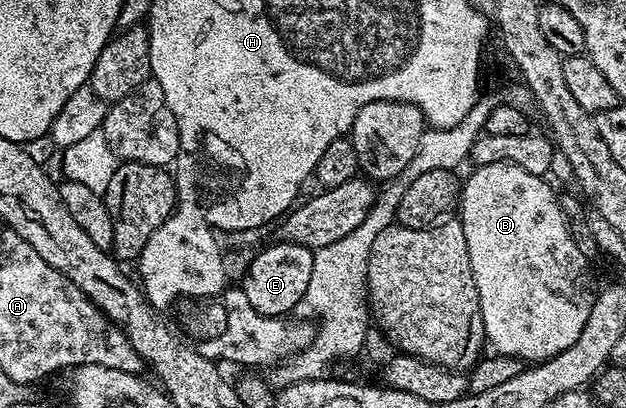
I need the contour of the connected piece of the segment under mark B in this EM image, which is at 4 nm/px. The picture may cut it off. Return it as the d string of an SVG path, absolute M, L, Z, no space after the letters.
M491 162L478 164L472 169L474 172L469 177L464 177L461 194L459 197L459 219L463 226L463 238L467 238L467 254L471 258L471 270L475 278L475 286L479 290L479 306L483 314L485 339L491 345L492 351L503 356L514 356L526 362L540 362L558 356L567 346L575 346L579 334L583 334L583 326L587 326L587 318L591 318L591 306L595 295L593 288L593 272L591 261L583 257L581 251L572 238L569 229L570 217L565 216L557 196L553 193L554 185L544 176L527 174L523 166L515 166L507 162Z

